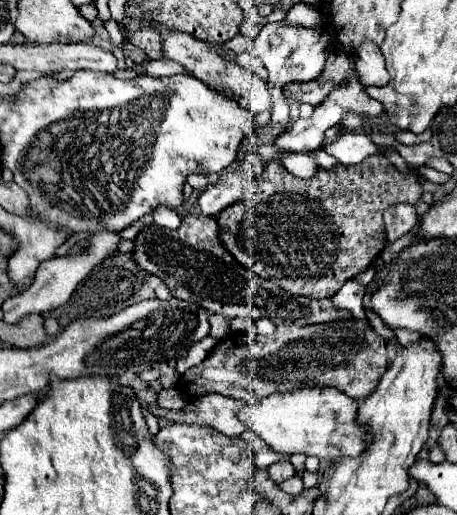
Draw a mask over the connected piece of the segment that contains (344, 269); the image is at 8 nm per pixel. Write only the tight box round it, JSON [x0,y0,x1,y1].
[216,154,422,298]

